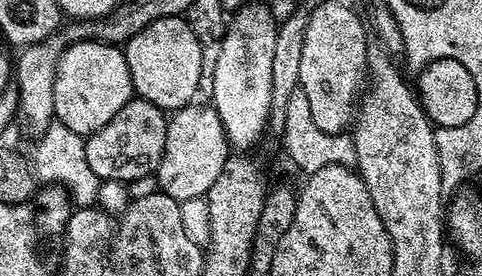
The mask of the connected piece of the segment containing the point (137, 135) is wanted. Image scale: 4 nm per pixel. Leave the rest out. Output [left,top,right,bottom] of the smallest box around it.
[85,96,168,184]

